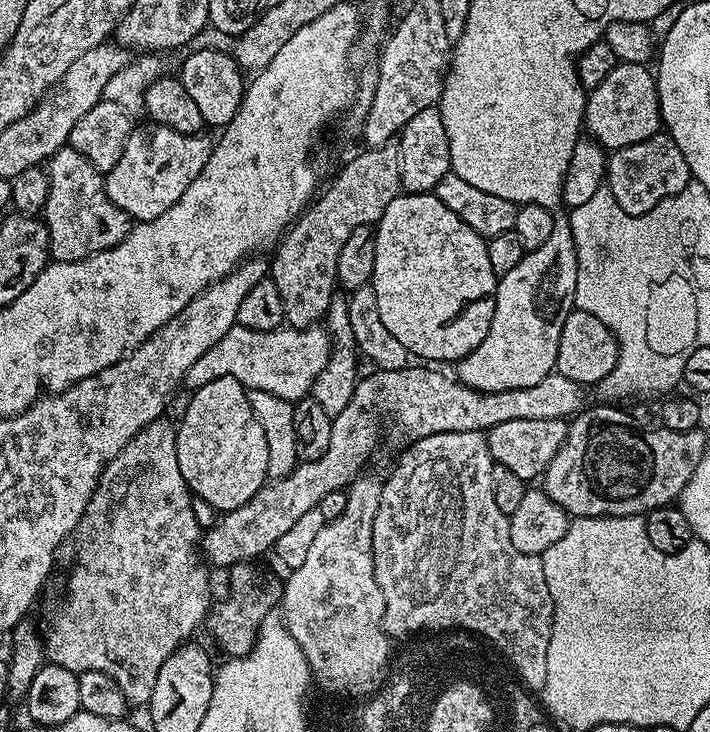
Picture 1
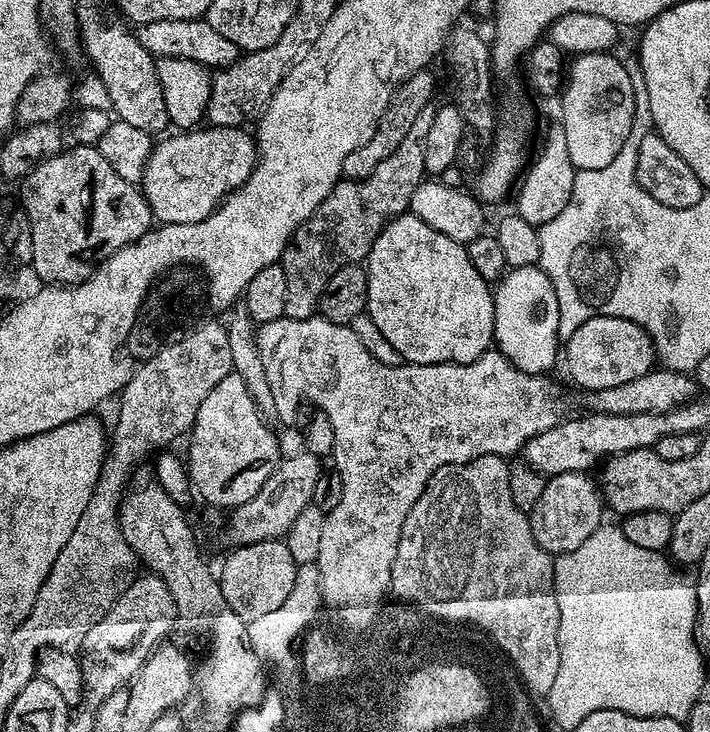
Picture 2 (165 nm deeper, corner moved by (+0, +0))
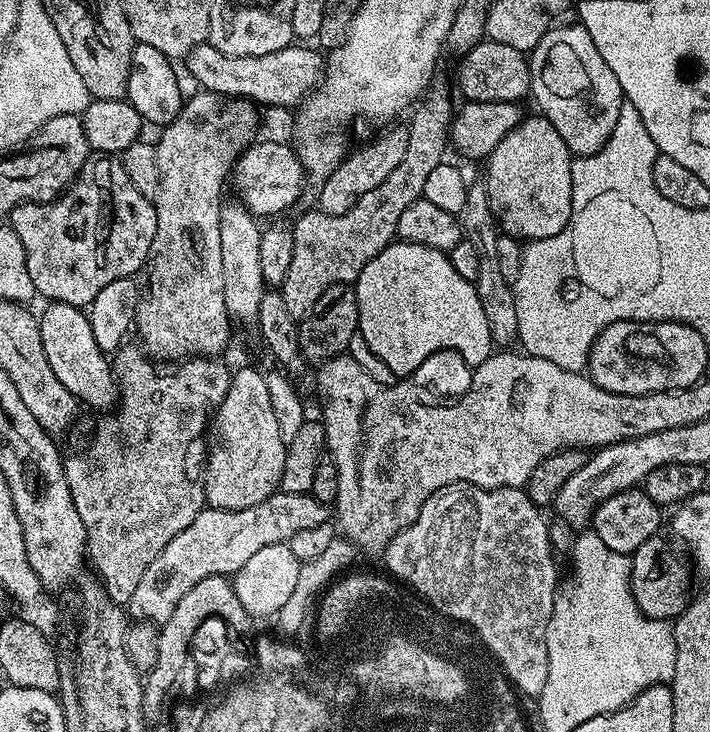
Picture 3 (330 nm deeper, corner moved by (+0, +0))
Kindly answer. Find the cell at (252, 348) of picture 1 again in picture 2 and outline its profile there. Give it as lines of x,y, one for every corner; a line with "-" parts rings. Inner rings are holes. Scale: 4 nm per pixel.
314,314
310,318
295,320
289,316
279,316
276,320
271,320
256,328
256,342
258,350
262,354
262,362
266,366
266,382
270,382
270,394
274,394
274,406
276,407
275,419
280,419
282,423
288,424
296,416
296,407
300,404
300,399
309,400
319,411
330,418
330,430
334,430
334,446
330,457
334,462
334,470
342,478
342,502
334,506
324,517
322,526
322,543
318,549
318,558
315,566
320,575
320,598
325,605
332,608
364,608
367,604
372,604
375,600
380,600
391,589
392,567
394,566
394,554
398,554
398,538
402,534
402,526
406,522
406,514
418,500
426,482
442,466
451,464
468,464
479,456
502,456
512,458
512,455
519,453
530,438
534,438
542,430
550,430
555,424
560,423
562,413
560,413
560,400
555,396
556,388
548,381
547,375
535,376
526,374
513,366
506,357
495,350
483,352
473,364
410,364
401,362
398,366
386,366
362,346
358,334
347,324
335,324
326,317

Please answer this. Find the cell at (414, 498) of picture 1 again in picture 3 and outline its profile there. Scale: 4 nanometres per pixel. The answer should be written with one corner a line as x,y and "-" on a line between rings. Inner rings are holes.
454,482
442,486
422,506
418,518
410,527
404,528
401,532
388,543
387,548
383,549
382,556
388,563
387,571
391,573
397,581
403,582
411,591
424,598
431,597
436,601
440,608
447,609
447,612
455,613
456,616
472,620
476,627
480,628
480,633
487,637
489,650
498,659
505,675
511,681
512,687
521,697
532,696
539,698
542,694
542,686
546,686
546,674
548,673
548,655
546,654
546,630
550,626
550,618
554,610
554,602
558,595
556,588
556,560
552,547
552,537
550,535
549,521
544,521
541,509
528,496
524,488
483,488
473,486
466,482

